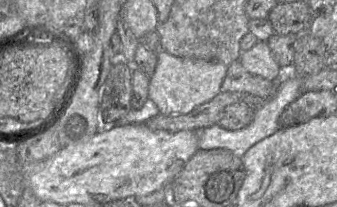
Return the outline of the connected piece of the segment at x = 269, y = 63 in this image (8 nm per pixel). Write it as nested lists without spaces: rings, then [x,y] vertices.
[[[258,40],[251,49],[241,52],[239,60],[248,72],[270,81],[278,81],[284,73],[263,41]]]

